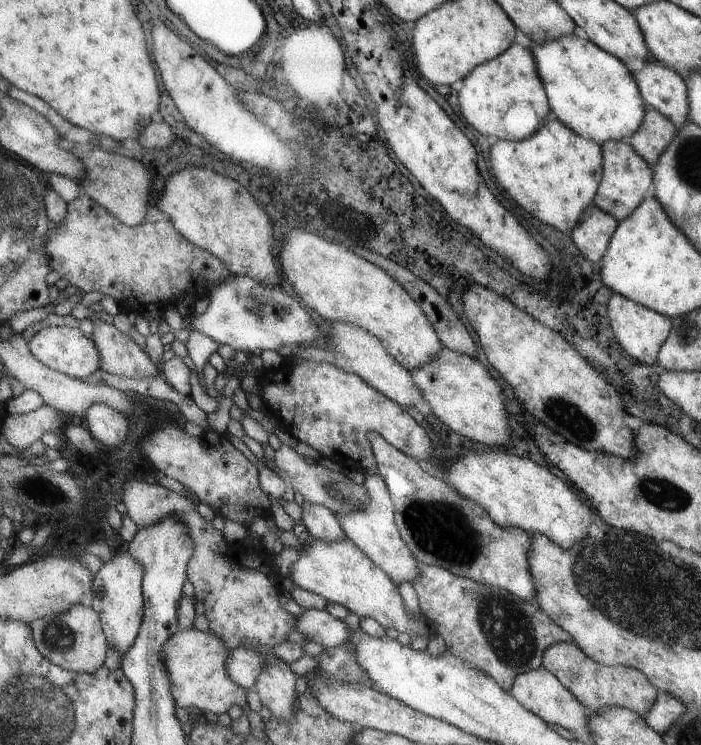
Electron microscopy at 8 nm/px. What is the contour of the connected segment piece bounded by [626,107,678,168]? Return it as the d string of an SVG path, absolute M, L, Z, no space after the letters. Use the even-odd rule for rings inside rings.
M647 108L641 127L626 140L654 168L678 128L667 116Z

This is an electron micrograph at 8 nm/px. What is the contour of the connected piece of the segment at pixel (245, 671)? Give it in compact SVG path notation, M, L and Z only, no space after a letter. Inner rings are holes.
M236 647L230 651L228 658L228 674L234 682L242 688L249 690L256 684L262 667L270 658L269 655L261 655L246 647Z

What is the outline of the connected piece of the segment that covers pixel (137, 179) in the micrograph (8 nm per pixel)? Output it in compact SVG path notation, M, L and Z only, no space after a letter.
M63 139L60 146L80 158L85 166L85 172L88 175L79 184L76 182L81 192L118 217L122 224L133 227L144 220L146 204L148 204L148 188L152 178L142 162L123 155L112 155L110 151L104 150L102 146L95 143L77 143Z

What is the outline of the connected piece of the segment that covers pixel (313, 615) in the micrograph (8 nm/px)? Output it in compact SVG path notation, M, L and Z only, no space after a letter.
M304 609L295 618L294 629L324 647L344 645L348 640L349 627L344 620L333 617L325 609Z

